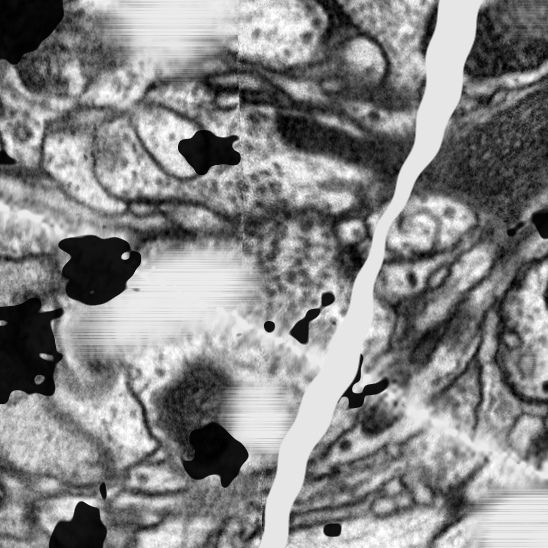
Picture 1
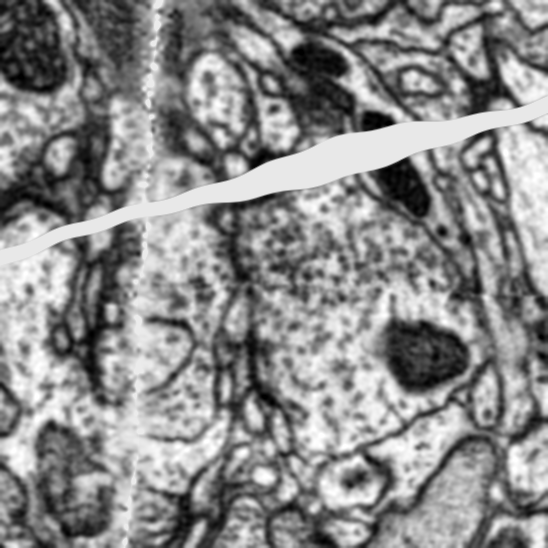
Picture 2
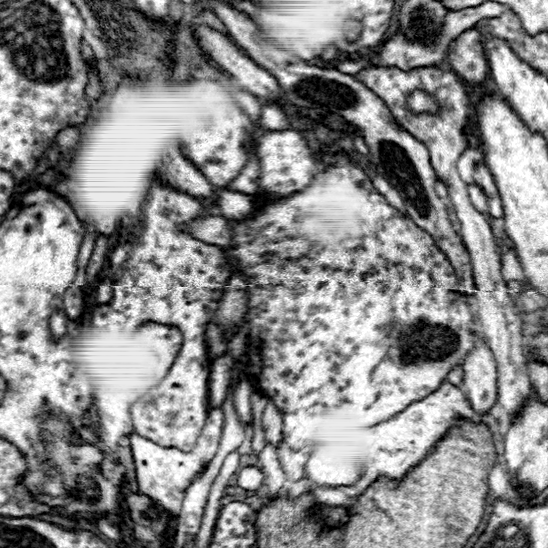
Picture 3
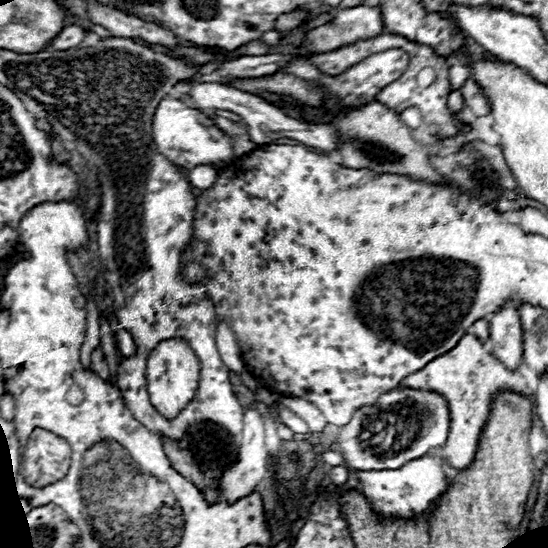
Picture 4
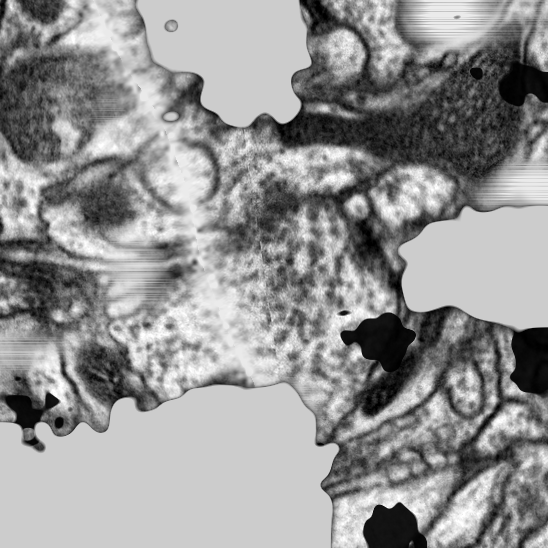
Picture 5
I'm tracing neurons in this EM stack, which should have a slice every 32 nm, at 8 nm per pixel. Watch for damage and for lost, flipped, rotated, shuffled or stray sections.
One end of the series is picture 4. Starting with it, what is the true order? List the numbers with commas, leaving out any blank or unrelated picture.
4, 5, 1, 2, 3

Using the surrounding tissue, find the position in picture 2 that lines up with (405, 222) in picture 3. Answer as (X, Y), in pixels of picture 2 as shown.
(398, 222)

